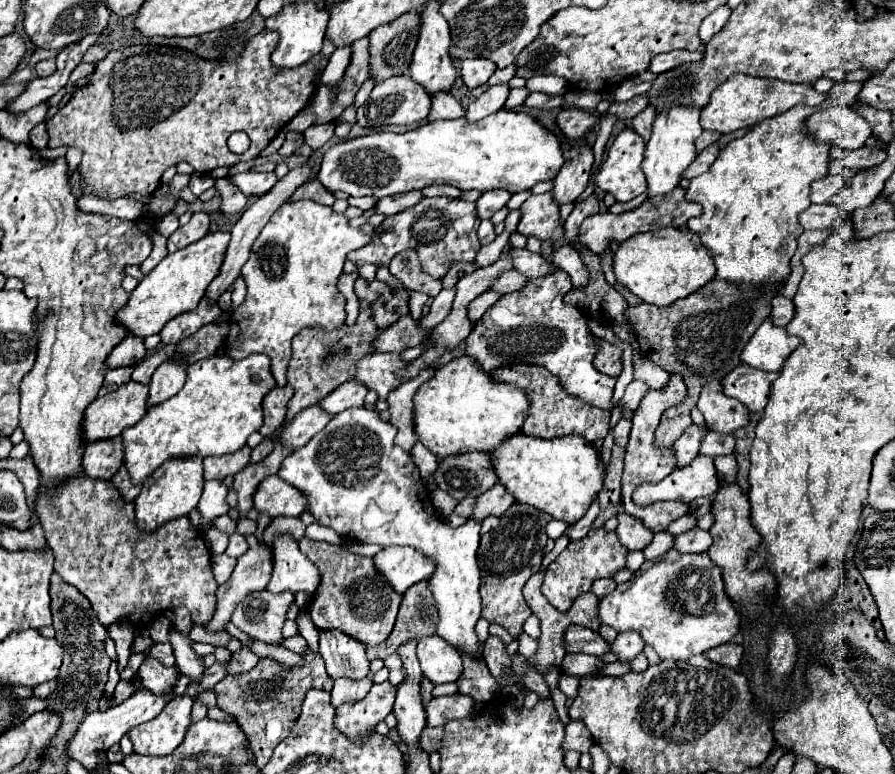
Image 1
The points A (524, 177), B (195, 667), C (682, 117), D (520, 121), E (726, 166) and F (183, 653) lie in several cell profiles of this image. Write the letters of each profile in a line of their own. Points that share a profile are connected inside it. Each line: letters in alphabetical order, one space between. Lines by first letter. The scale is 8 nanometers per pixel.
A D
B F
C
E

